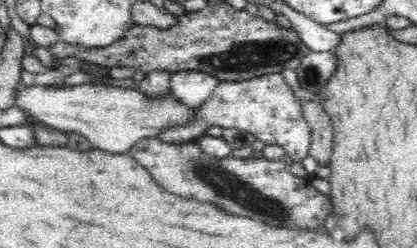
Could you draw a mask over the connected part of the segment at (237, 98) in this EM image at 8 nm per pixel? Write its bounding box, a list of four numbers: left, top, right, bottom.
[155,73,311,161]

